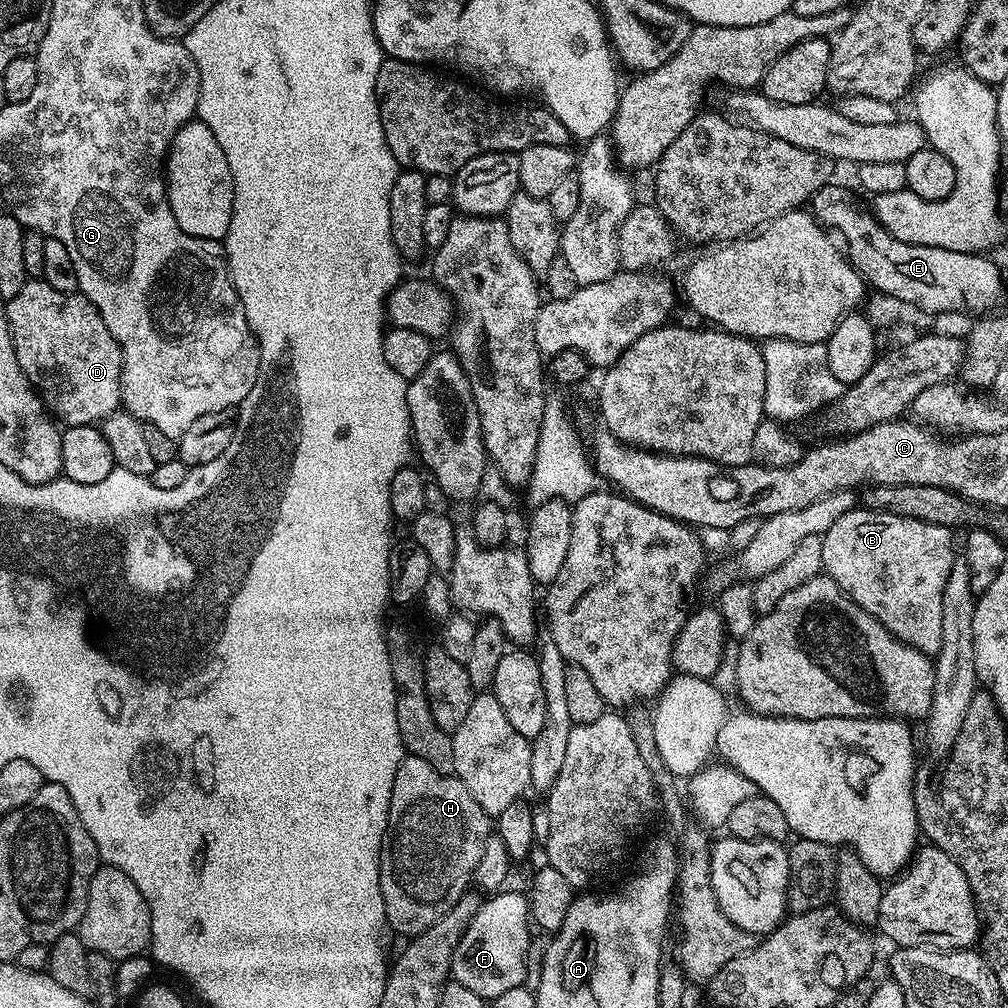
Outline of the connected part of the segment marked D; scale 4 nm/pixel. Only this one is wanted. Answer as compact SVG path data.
M42 278L28 279L18 294L6 301L6 307L18 366L22 366L26 378L44 401L44 407L61 425L70 428L83 424L99 425L110 414L121 411L122 350L114 334L106 330L106 322L102 322L96 307L83 294L54 290L54 286Z

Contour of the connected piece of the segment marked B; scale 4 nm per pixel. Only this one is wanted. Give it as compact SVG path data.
M857 506L842 514L842 518L824 532L823 571L854 603L862 606L866 614L882 622L895 640L909 644L932 658L942 646L942 594L946 590L952 564L958 558L957 553L952 553L952 536L949 529L937 524Z

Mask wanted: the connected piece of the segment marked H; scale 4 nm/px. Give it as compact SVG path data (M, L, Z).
M405 755L394 774L388 829L380 848L380 885L388 915L388 928L401 932L404 938L411 938L438 922L438 918L442 918L442 914L446 914L446 910L450 910L450 906L454 906L454 902L458 902L458 898L469 891L489 835L488 813L478 806L478 802L474 802L474 794L466 790L455 774L439 772L430 766L430 762Z

